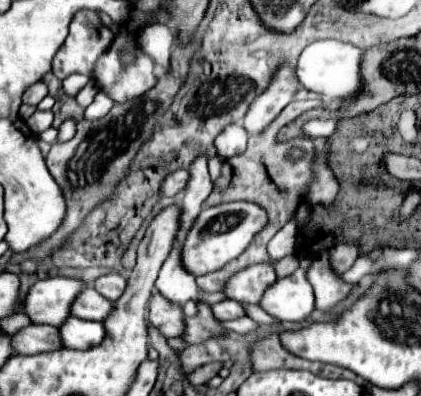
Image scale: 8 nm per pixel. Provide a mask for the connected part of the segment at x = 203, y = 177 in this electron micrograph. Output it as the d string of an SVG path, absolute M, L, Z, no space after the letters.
M200 158L196 162L192 162L190 166L190 180L188 180L188 188L182 192L182 206L180 206L180 234L188 234L188 230L194 226L198 214L202 212L202 204L204 200L210 196L214 184L208 176L208 168L206 168L206 160L208 158Z

